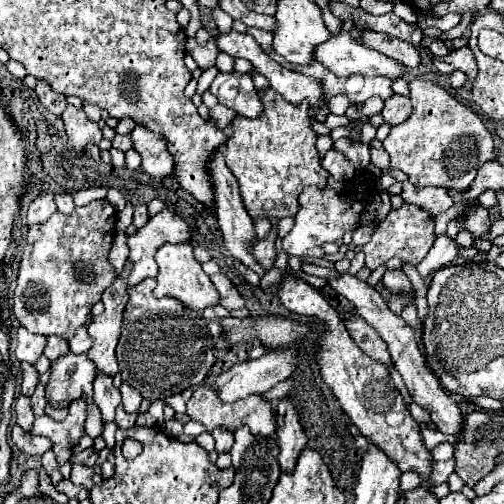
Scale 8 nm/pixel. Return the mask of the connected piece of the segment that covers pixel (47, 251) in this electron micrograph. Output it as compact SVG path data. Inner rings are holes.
M104 198L74 208L68 216L54 212L46 222L28 226L18 264L18 286L12 298L12 312L28 332L56 334L70 340L80 326L86 326L92 306L102 300L104 290L116 278L116 270L108 260L116 214L116 208Z

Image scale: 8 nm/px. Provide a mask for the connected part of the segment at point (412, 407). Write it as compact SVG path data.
M410 402L410 404L408 404L408 412L412 414L412 418L414 418L418 424L428 424L428 422L430 422L428 412L426 412L422 406L418 406L416 402Z

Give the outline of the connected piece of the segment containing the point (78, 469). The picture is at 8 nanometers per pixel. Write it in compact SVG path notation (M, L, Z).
M76 462L76 464L72 464L70 480L74 484L80 484L80 486L84 486L84 488L90 490L94 484L100 484L102 482L102 476L96 476L96 472L92 468L84 466L82 462Z

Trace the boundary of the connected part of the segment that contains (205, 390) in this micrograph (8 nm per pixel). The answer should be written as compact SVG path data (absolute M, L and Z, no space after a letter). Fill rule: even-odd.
M206 380L204 384L200 384L200 386L194 388L194 394L188 400L188 410L186 412L188 412L188 416L192 420L202 422L208 432L212 432L212 428L218 428L218 426L228 428L228 430L234 432L242 424L250 426L250 430L254 434L260 434L260 436L270 436L272 432L278 430L278 424L276 424L278 416L272 410L270 400L266 400L262 394L252 394L252 396L246 396L246 398L242 398L238 402L222 402L220 396L218 396L218 390L214 386L214 382L210 382L210 380Z

